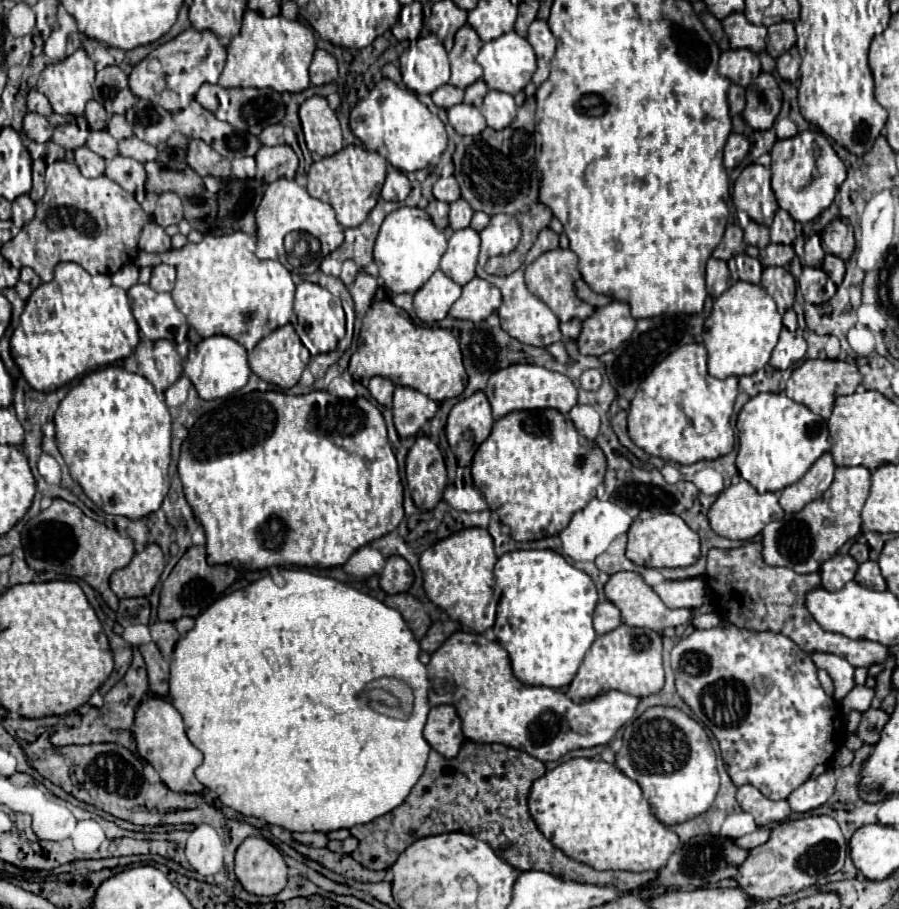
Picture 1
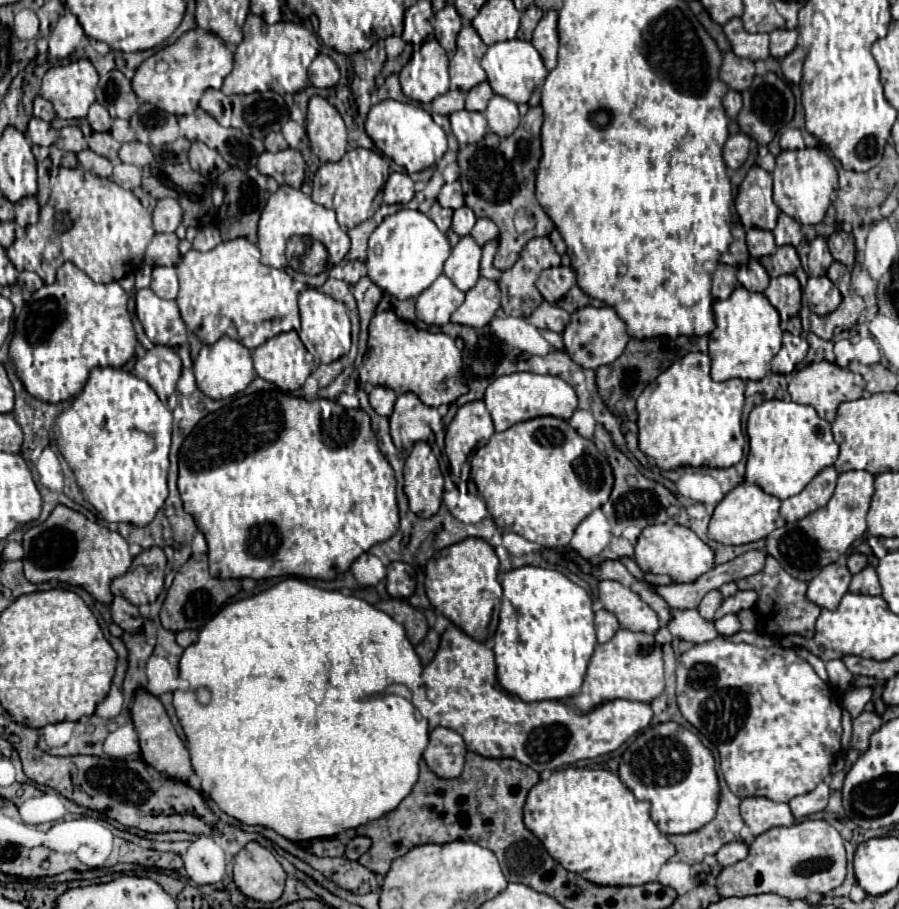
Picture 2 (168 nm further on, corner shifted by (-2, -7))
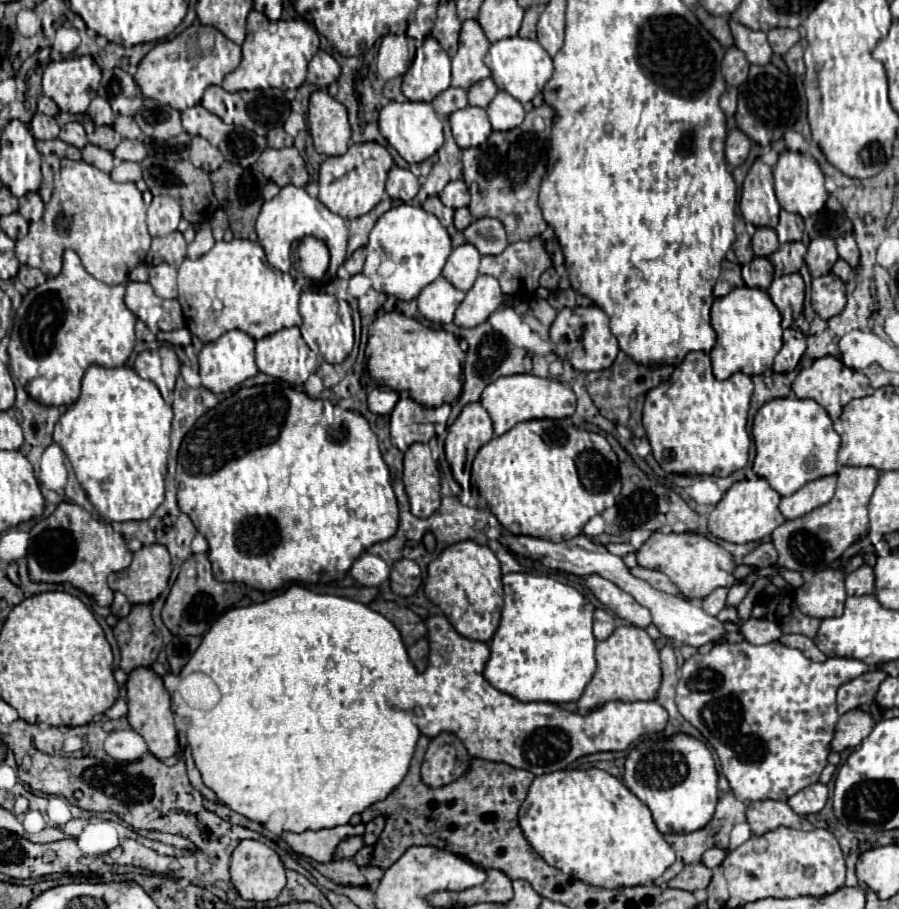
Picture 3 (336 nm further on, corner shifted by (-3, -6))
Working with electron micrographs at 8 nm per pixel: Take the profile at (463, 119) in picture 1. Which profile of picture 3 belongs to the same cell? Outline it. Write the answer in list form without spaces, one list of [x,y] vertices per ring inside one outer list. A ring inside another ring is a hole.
[[[466,107],[454,111],[450,115],[450,127],[460,149],[478,147],[492,133],[488,115],[482,107]]]

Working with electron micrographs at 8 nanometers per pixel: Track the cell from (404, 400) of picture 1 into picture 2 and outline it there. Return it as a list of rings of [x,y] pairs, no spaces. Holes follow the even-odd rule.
[[[415,394],[399,396],[389,420],[391,438],[399,450],[409,452],[415,442],[427,440],[429,434],[433,434],[429,424],[429,406],[425,406]]]

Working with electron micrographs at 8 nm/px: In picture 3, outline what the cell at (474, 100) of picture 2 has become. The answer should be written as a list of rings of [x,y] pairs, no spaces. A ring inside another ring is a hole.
[[[482,79],[478,81],[478,85],[472,85],[468,89],[468,105],[474,107],[488,107],[488,103],[496,97],[498,89],[494,85],[492,79]]]

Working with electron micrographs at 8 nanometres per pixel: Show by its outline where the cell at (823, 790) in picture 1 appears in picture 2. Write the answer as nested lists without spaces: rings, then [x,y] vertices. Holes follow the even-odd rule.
[[[821,782],[815,790],[791,798],[789,806],[791,806],[795,818],[803,818],[803,816],[821,812],[827,806],[827,800],[829,800],[829,786],[825,782]]]

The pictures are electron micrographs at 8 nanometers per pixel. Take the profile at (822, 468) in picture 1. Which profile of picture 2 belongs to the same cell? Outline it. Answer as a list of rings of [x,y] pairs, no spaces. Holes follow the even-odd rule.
[[[833,466],[821,470],[797,496],[791,496],[781,502],[781,516],[787,522],[797,522],[807,514],[815,512],[817,508],[823,508],[833,496],[837,476],[839,474],[835,472]]]

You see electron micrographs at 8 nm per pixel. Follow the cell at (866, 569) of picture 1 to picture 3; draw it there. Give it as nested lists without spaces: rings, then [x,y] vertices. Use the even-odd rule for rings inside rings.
[[[862,565],[854,573],[846,575],[846,593],[848,595],[870,595],[874,593],[874,569],[868,565]]]

